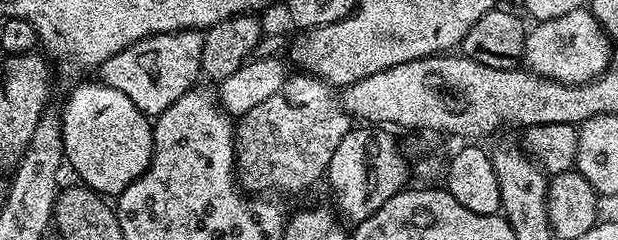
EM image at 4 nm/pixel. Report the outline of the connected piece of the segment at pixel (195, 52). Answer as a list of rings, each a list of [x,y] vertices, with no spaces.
[[[179,30],[143,38],[122,48],[122,52],[114,52],[114,56],[110,56],[110,60],[103,62],[98,67],[99,81],[103,82],[105,86],[118,88],[124,94],[128,94],[130,100],[134,100],[134,104],[143,114],[149,116],[161,114],[166,112],[166,108],[170,108],[170,104],[174,104],[174,100],[178,100],[186,91],[197,85],[196,77],[199,79],[202,74],[200,57],[203,43],[204,35],[199,30]]]

